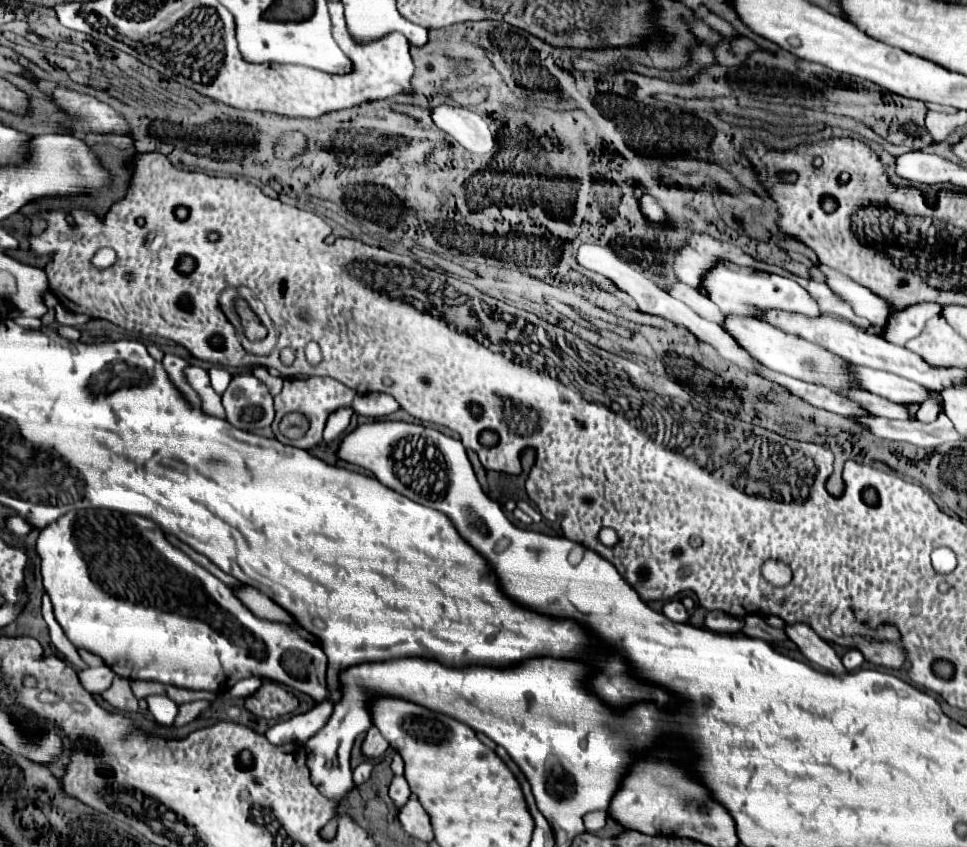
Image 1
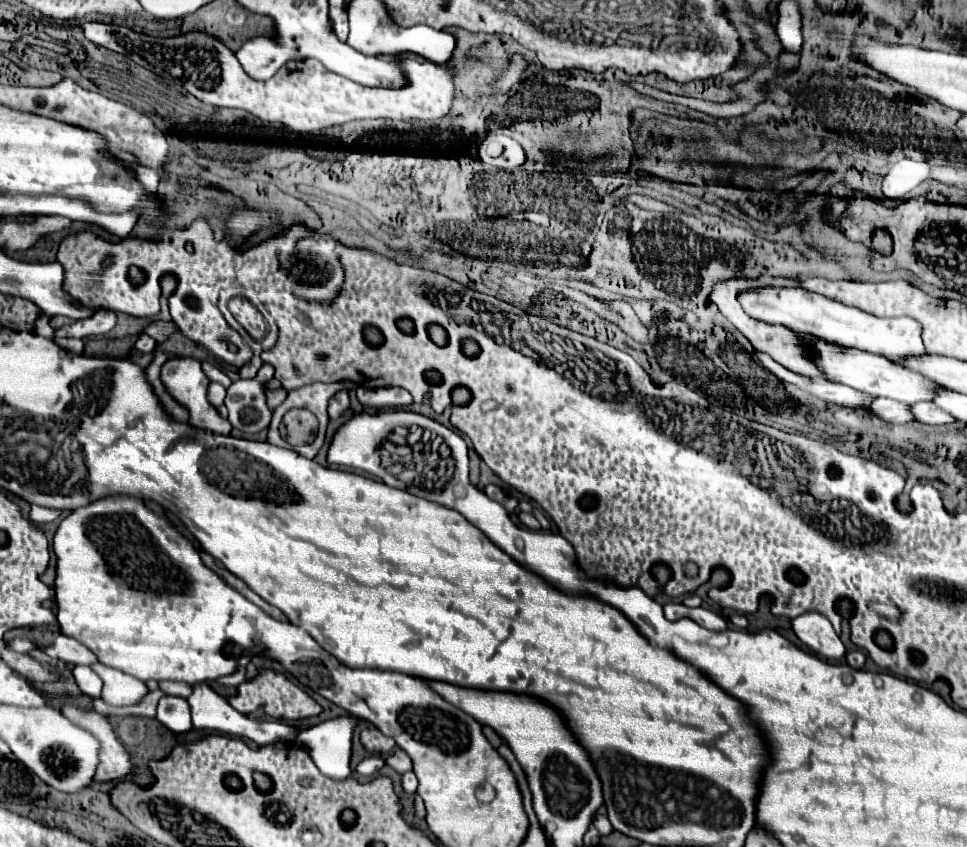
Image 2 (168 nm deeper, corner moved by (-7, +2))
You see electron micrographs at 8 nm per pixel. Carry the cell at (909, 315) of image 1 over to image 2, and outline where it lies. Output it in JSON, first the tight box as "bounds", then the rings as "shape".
{"bounds":[737,287,925,359],"shape":[[[759,287],[745,289],[737,295],[737,301],[745,309],[745,313],[753,319],[759,319],[769,325],[783,325],[793,331],[811,333],[823,337],[827,341],[837,341],[841,345],[865,349],[889,359],[899,359],[903,355],[921,355],[925,353],[922,342],[921,323],[913,317],[893,317],[893,319],[877,319],[869,313],[863,313],[855,307],[847,307],[837,301],[829,301],[829,297],[807,291],[803,287]]]}

